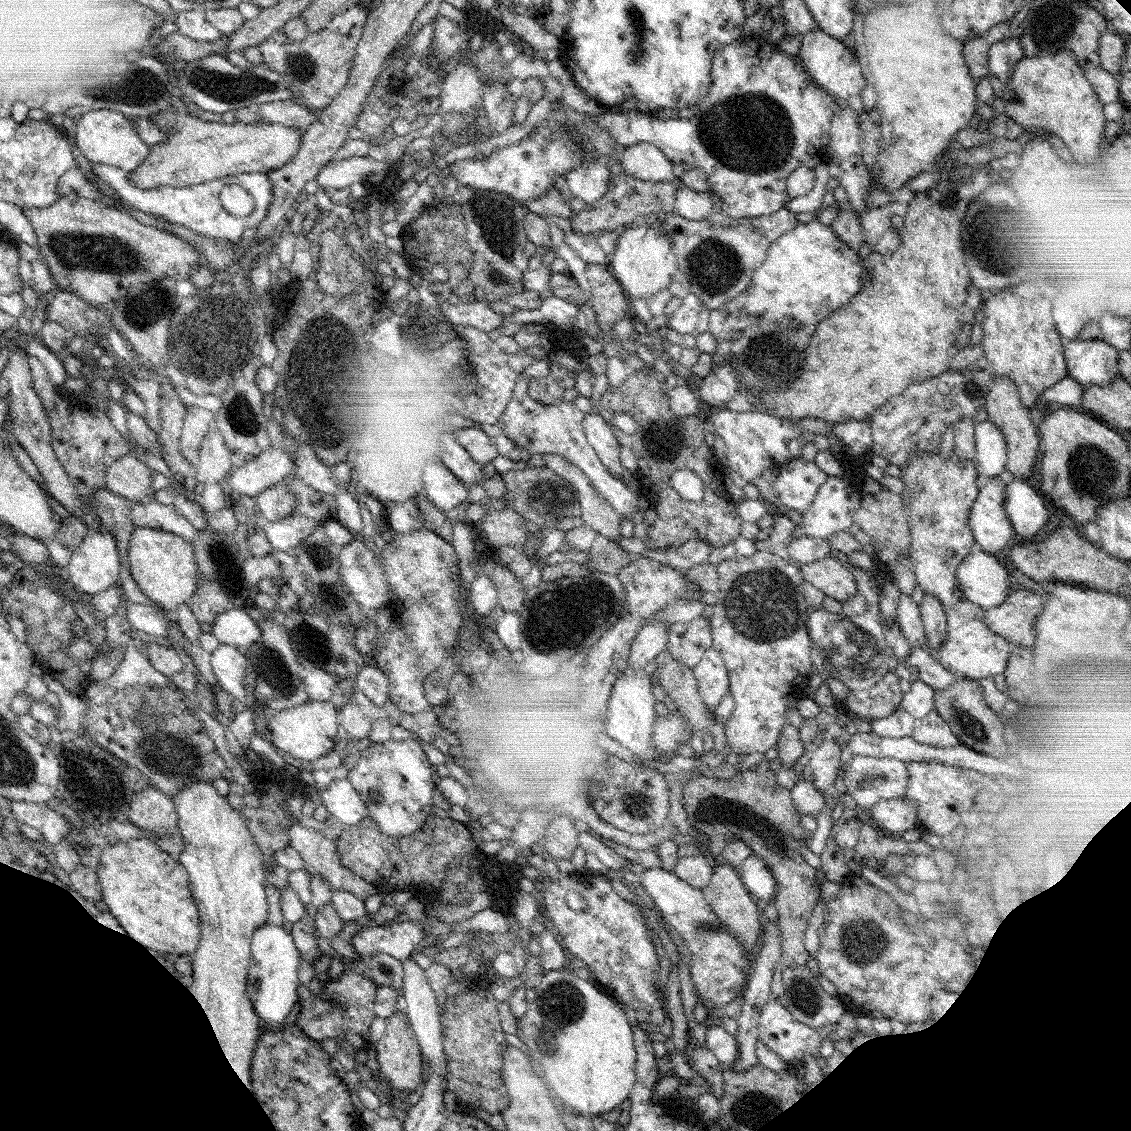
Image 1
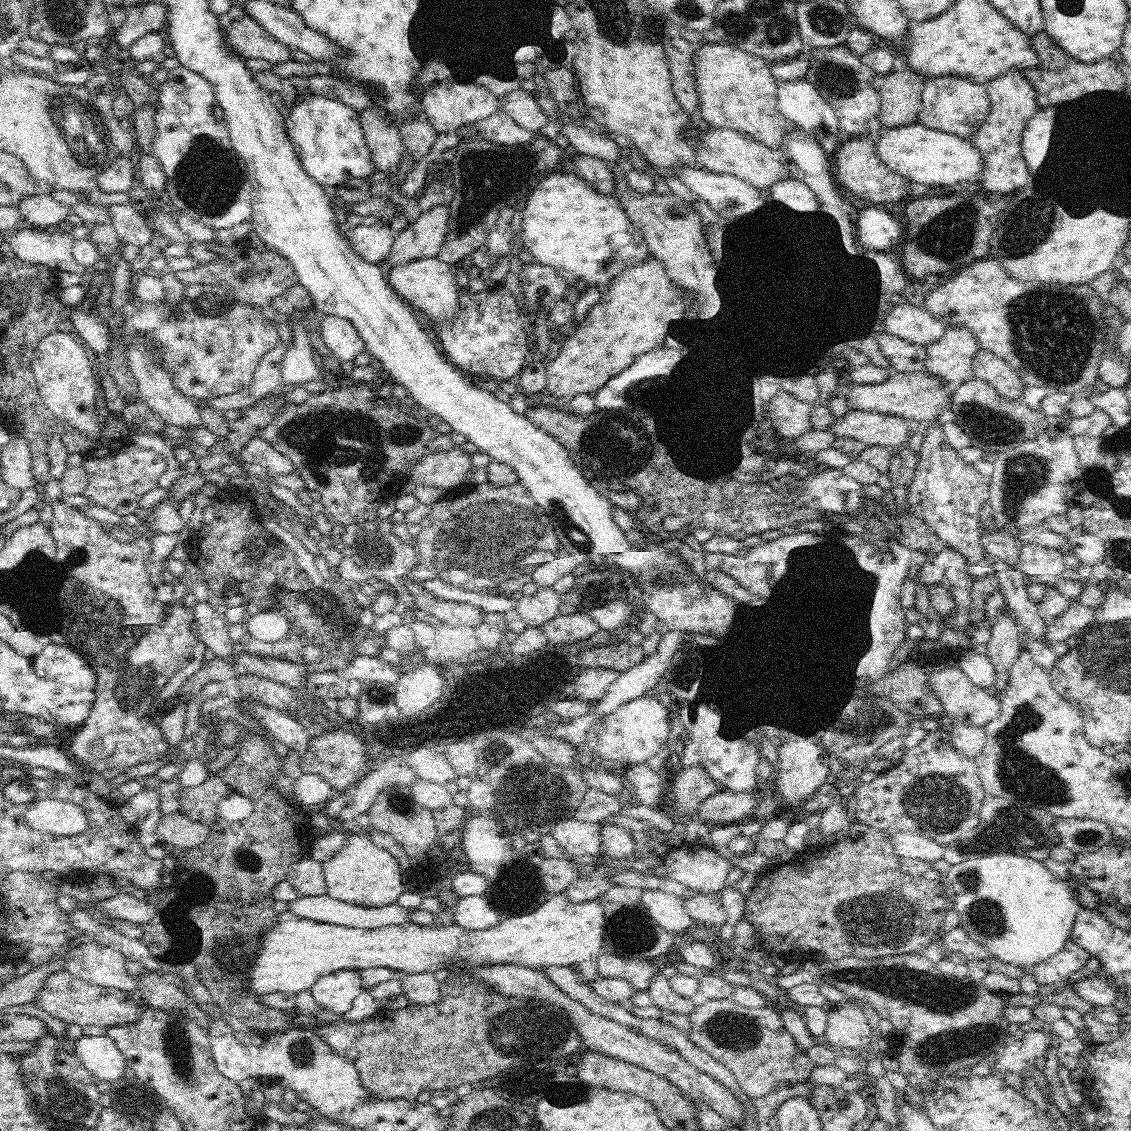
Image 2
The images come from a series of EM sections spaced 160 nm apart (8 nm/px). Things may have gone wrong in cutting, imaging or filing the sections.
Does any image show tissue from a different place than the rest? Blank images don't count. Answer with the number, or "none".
none

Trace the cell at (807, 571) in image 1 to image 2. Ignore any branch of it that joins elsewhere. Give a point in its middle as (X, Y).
(874, 429)

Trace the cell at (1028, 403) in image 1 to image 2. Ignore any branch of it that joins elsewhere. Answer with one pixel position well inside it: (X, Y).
(737, 92)

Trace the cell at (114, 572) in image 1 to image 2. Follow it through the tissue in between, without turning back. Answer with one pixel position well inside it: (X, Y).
(335, 994)

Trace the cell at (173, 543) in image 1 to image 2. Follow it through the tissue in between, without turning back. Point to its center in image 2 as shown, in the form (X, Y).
(362, 873)

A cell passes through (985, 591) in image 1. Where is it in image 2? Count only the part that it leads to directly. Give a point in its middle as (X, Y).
(908, 322)

